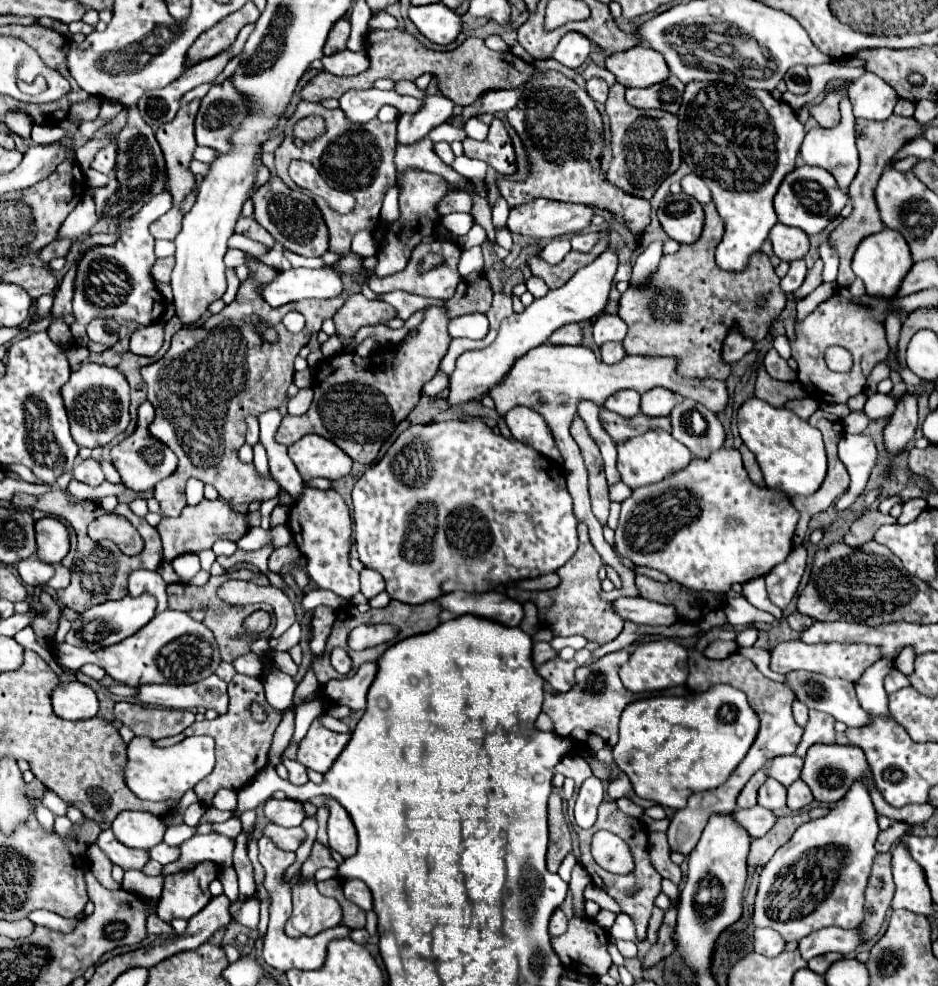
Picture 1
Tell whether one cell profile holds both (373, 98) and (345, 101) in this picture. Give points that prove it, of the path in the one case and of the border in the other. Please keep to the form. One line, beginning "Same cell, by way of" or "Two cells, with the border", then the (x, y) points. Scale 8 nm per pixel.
Same cell, by way of (372, 97), (350, 95)

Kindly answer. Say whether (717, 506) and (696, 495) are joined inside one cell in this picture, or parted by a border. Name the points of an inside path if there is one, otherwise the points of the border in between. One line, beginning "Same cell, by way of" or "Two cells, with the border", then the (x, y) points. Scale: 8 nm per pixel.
Same cell, by way of (705, 504)

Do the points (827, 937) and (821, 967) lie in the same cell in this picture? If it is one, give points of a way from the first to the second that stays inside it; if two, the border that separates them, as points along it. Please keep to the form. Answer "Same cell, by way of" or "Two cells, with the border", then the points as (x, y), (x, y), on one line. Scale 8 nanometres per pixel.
Two cells, with the border (807, 961), (810, 961), (812, 958), (815, 958), (816, 956), (826, 953)

